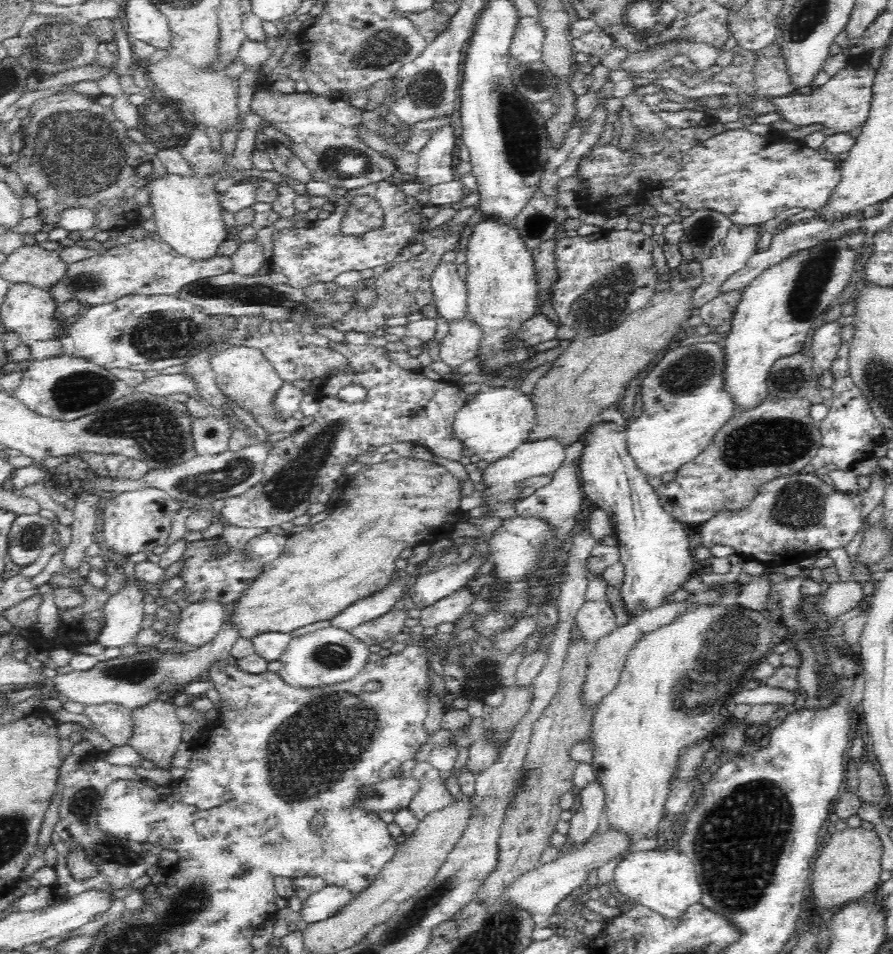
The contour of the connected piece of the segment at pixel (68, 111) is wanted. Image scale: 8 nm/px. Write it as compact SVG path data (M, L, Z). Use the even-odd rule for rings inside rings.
M74 91L62 92L60 94L57 93L56 95L48 96L42 99L38 98L29 108L29 113L27 116L20 120L20 129L12 132L12 152L18 153L19 158L14 164L11 164L8 169L9 171L16 172L17 175L20 176L24 187L28 189L28 192L30 192L32 197L37 199L40 208L38 218L42 220L42 224L52 224L52 226L58 226L61 220L60 215L70 208L86 208L94 214L95 220L92 228L88 228L86 230L69 231L68 236L77 241L92 239L100 230L120 232L123 229L137 226L139 224L139 209L141 206L135 201L135 194L138 190L144 188L147 182L146 178L144 179L142 176L138 176L138 174L136 174L136 172L138 172L138 166L142 166L142 164L150 164L150 166L152 166L152 170L164 170L162 162L156 158L156 155L146 154L141 149L141 143L146 143L153 138L149 135L144 135L139 128L126 128L119 120L115 119L115 114L110 106L108 106L108 108L100 106L95 101L95 98L96 97L87 97L86 95L82 95Z

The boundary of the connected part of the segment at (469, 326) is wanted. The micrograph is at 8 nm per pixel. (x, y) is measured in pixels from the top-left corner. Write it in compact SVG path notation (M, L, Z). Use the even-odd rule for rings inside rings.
M467 314L449 320L448 324L448 334L440 340L439 355L444 363L456 369L477 356L480 342L484 338L484 329L476 325Z

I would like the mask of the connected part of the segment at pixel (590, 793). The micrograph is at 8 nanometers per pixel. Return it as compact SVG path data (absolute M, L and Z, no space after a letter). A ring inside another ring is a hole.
M598 777L581 788L580 808L569 820L569 842L583 843L603 823L606 808L606 786Z

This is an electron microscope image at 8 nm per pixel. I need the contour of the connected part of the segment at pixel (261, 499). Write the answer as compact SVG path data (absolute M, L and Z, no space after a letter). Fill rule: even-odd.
M329 342L330 350L338 351L342 353L344 356L348 357L348 361L350 361L350 366L353 368L353 372L351 374L344 374L343 372L332 372L332 374L324 379L322 388L322 392L324 392L324 397L320 399L320 408L318 412L314 415L315 420L309 426L302 427L298 431L281 435L272 439L272 446L268 449L268 456L264 467L264 474L262 480L255 484L252 488L249 488L246 492L240 494L240 496L232 496L230 498L225 499L225 505L221 509L220 513L225 518L225 524L229 524L229 526L237 526L238 528L252 528L255 526L256 528L270 528L271 526L280 526L280 524L284 524L284 522L290 522L294 518L300 515L304 515L305 512L309 509L310 505L317 501L317 496L324 485L335 485L335 483L340 480L343 476L343 470L348 465L353 464L355 462L355 456L359 455L359 452L378 449L380 446L384 444L391 445L396 441L406 441L412 444L424 446L429 449L435 456L447 458L448 460L460 460L460 456L462 456L462 450L465 449L464 443L458 438L455 437L455 433L453 430L453 424L455 420L455 416L457 412L466 404L467 398L469 395L464 392L464 390L459 387L457 384L448 385L444 381L436 381L428 378L423 372L416 373L413 370L402 369L400 365L393 362L390 357L386 355L388 350L384 346L376 346L373 344L360 344L354 345L342 342ZM354 384L360 384L366 389L366 398L362 401L357 401L354 403L348 403L340 399L337 395L337 391L345 386L350 386Z

